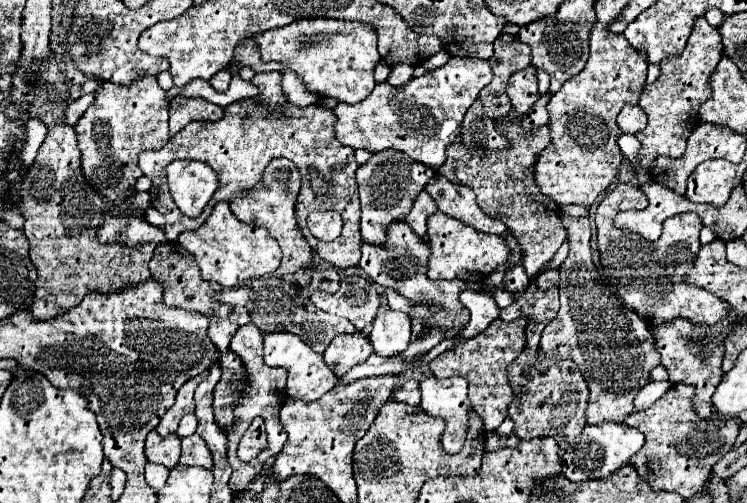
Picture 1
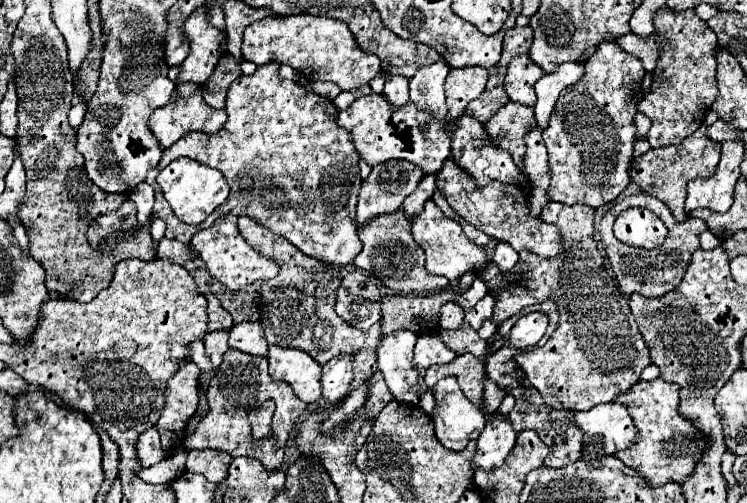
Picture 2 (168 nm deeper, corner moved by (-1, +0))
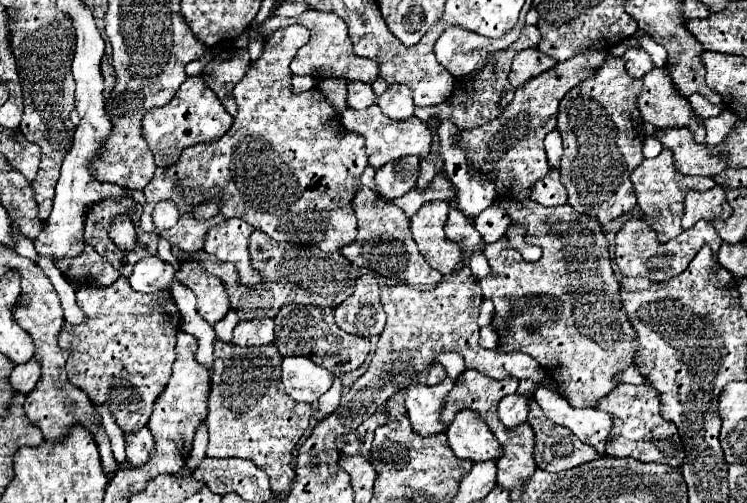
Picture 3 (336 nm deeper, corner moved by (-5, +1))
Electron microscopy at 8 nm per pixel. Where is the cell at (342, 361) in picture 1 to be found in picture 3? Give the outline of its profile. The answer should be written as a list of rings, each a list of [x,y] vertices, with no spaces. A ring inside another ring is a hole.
[[[335,378],[333,386],[329,388],[329,392],[325,392],[319,398],[319,408],[315,412],[315,418],[317,420],[325,420],[329,414],[333,414],[335,408],[339,406],[339,398],[341,398],[341,382],[339,382],[339,378]]]

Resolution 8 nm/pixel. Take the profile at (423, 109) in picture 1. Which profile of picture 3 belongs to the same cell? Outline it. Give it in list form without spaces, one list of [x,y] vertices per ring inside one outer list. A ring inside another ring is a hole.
[[[375,104],[369,106],[367,110],[347,108],[341,115],[341,123],[345,130],[355,132],[365,138],[369,166],[373,166],[373,168],[381,168],[383,164],[397,160],[401,156],[409,156],[409,154],[417,154],[417,156],[425,158],[431,148],[431,132],[425,126],[425,122],[421,122],[419,118],[411,118],[405,122],[391,120],[391,118],[383,116],[381,108],[377,108]]]

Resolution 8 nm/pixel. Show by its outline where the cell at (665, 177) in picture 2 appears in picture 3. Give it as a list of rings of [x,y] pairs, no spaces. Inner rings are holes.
[[[663,150],[657,158],[643,160],[643,164],[631,172],[631,182],[635,186],[637,206],[639,206],[641,214],[649,216],[649,224],[653,224],[653,230],[657,232],[657,238],[661,242],[669,242],[679,232],[683,232],[681,218],[683,218],[685,194],[689,190],[703,192],[703,190],[709,190],[715,186],[715,182],[705,176],[681,176],[673,166],[673,156],[669,150]]]

